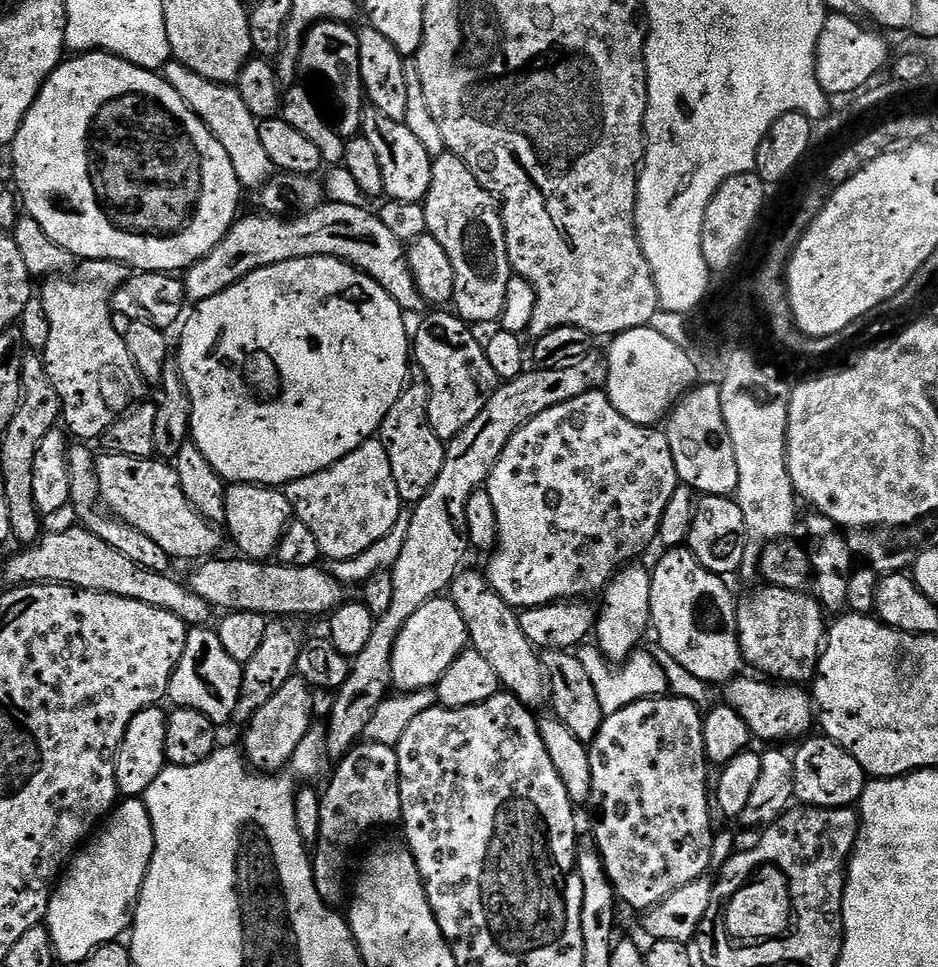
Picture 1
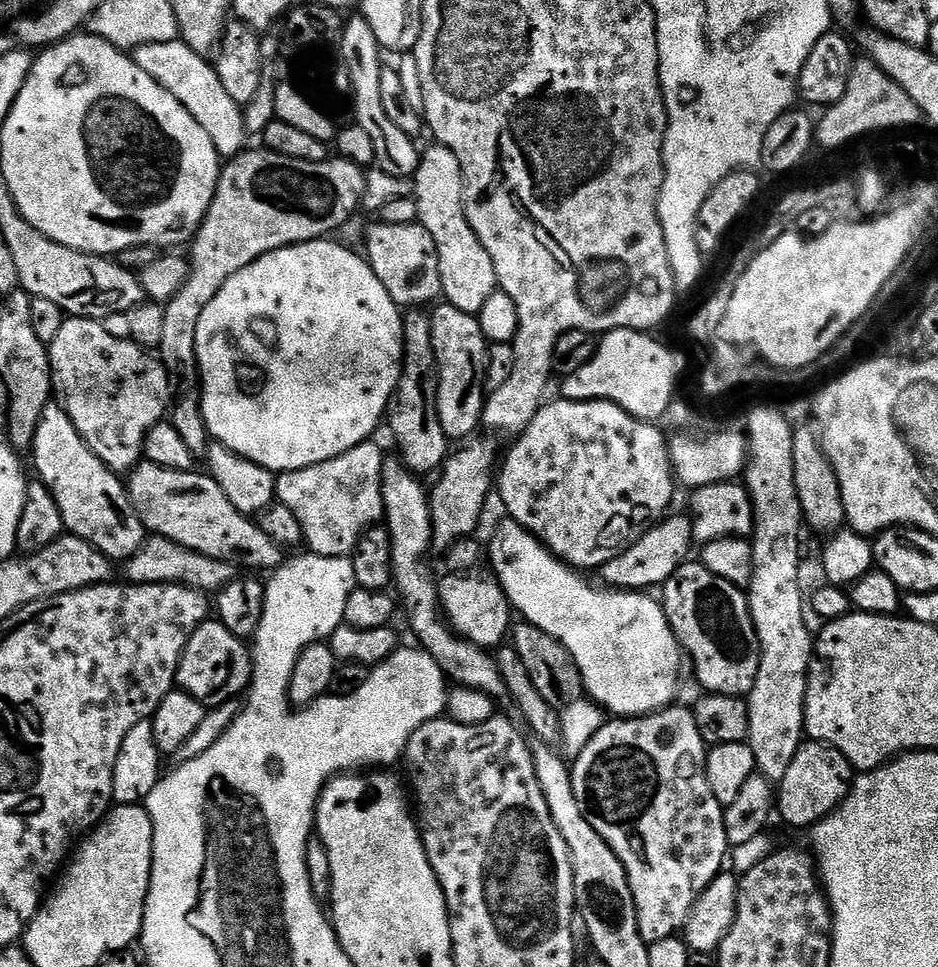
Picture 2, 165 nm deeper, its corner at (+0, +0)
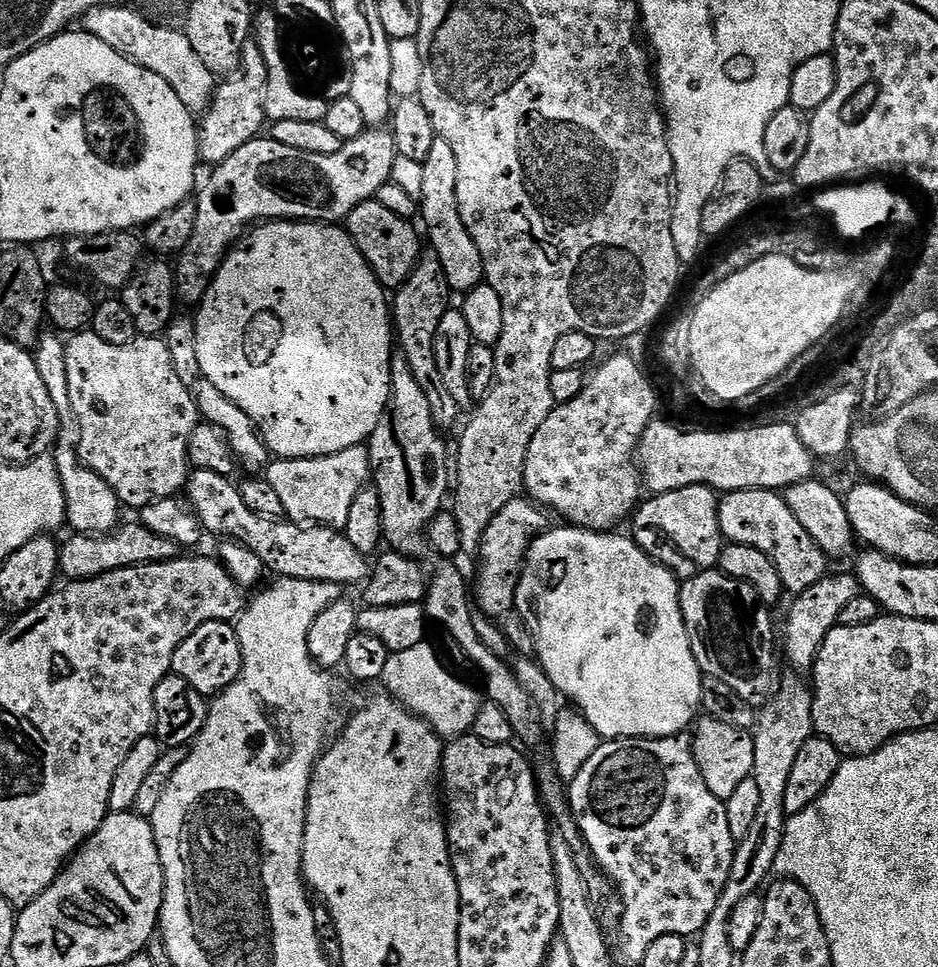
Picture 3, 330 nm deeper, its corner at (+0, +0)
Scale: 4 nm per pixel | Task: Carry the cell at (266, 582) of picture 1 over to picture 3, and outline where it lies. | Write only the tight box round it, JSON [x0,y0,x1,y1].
[60,522,181,581]

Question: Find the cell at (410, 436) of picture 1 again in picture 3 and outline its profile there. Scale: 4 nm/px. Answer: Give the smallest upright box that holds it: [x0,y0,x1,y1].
[390,250,454,422]

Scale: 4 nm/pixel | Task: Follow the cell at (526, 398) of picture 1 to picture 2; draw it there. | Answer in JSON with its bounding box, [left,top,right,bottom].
[430,438,498,550]

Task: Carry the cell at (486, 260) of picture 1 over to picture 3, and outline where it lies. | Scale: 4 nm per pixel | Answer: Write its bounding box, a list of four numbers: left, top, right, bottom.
[418,138,484,294]

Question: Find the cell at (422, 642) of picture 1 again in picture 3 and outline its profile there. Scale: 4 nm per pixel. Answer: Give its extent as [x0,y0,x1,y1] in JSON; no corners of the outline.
[474,498,550,618]

